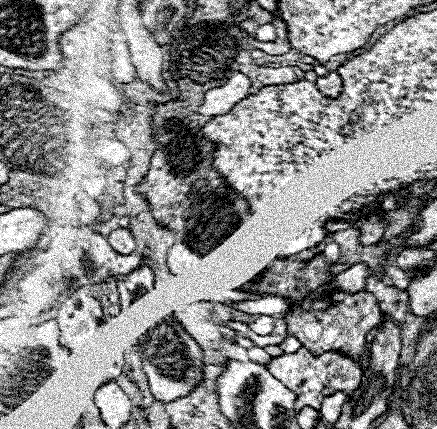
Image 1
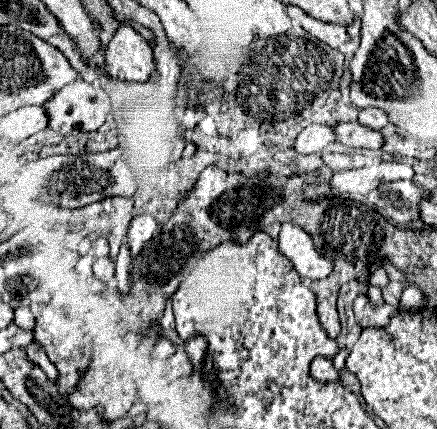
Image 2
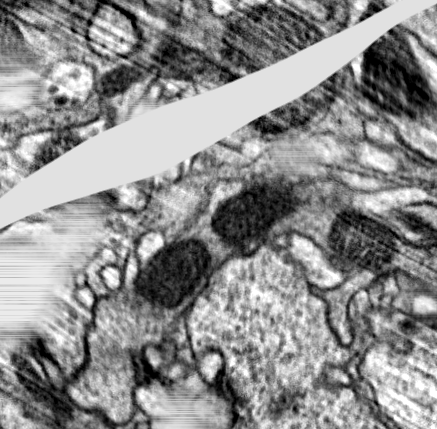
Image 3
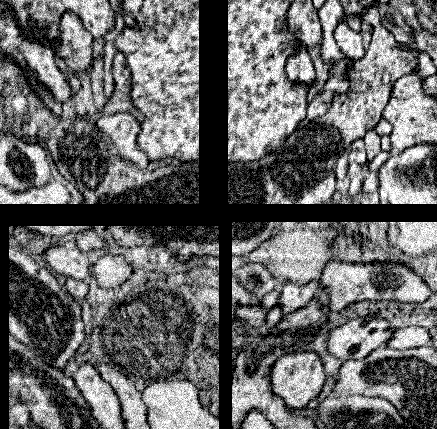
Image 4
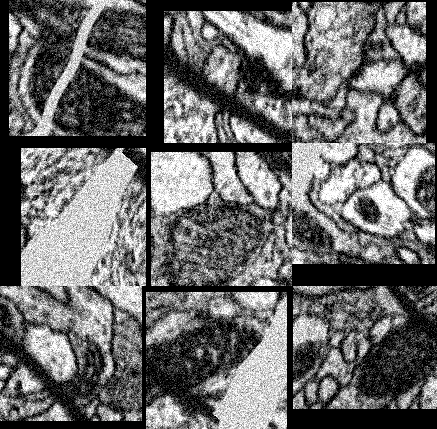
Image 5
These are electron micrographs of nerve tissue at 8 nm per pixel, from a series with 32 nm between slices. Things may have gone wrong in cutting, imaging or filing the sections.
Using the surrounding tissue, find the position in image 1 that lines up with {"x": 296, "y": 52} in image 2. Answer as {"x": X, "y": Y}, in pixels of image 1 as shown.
{"x": 3, "y": 117}

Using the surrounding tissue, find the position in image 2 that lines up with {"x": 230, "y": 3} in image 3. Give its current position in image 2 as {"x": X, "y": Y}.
{"x": 250, "y": 34}

